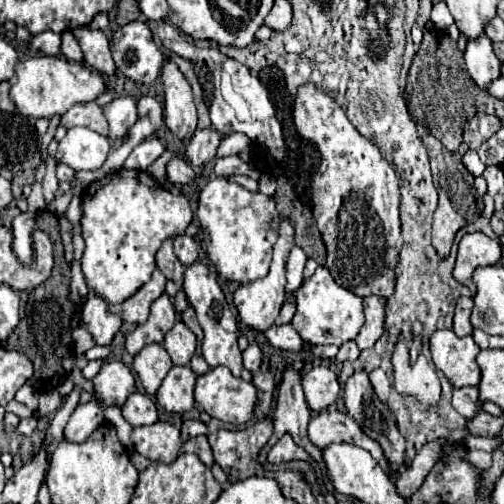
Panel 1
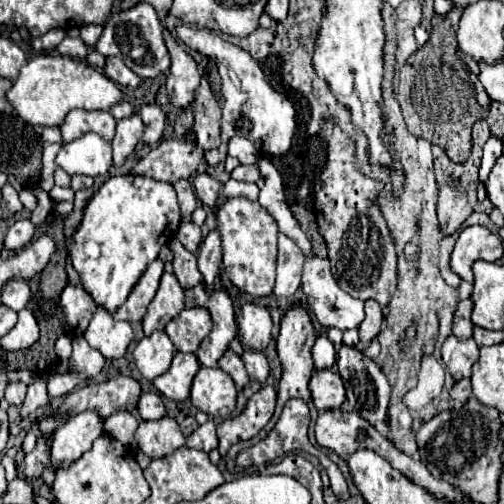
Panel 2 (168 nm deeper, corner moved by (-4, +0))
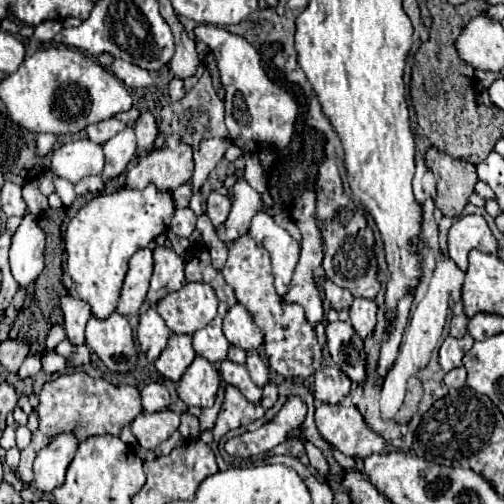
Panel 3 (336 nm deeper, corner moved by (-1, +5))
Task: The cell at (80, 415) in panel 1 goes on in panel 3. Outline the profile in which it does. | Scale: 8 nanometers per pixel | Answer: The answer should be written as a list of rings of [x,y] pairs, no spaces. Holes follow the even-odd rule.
[[[74,432],[56,434],[46,448],[42,448],[34,462],[34,486],[40,492],[52,492],[64,482],[68,464],[72,462],[78,448]]]

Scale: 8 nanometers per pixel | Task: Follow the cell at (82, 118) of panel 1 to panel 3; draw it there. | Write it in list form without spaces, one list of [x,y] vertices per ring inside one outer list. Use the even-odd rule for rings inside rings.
[[[108,118],[108,120],[102,120],[102,122],[96,122],[96,124],[90,124],[86,126],[86,134],[92,142],[96,144],[104,144],[108,142],[112,136],[116,136],[126,124],[116,120],[116,118]]]

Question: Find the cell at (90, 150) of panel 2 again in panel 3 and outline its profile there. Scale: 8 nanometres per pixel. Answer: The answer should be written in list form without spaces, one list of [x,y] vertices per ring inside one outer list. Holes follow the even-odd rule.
[[[76,140],[62,144],[52,154],[52,166],[50,170],[54,176],[62,176],[76,184],[80,178],[96,174],[100,176],[104,168],[104,152],[100,144],[94,144],[92,140]]]

